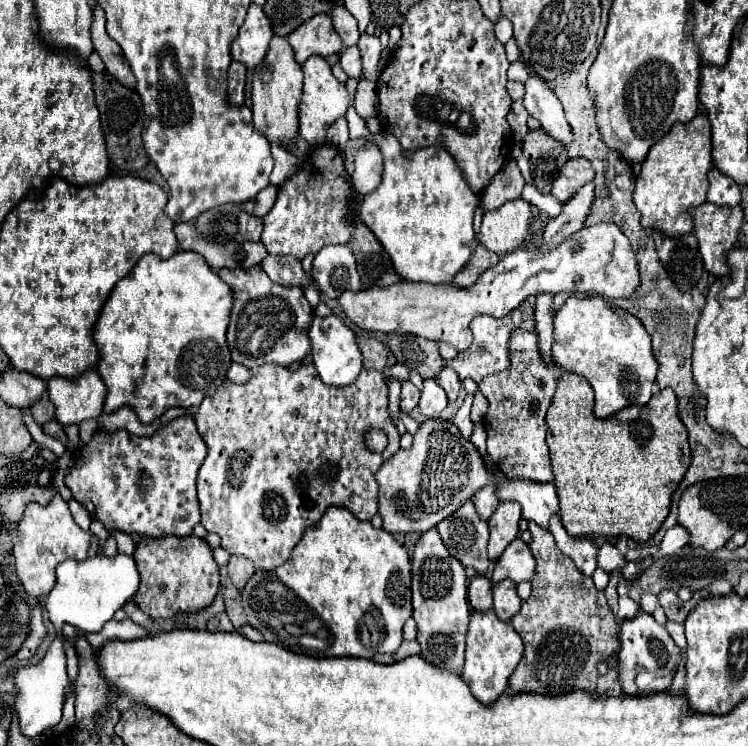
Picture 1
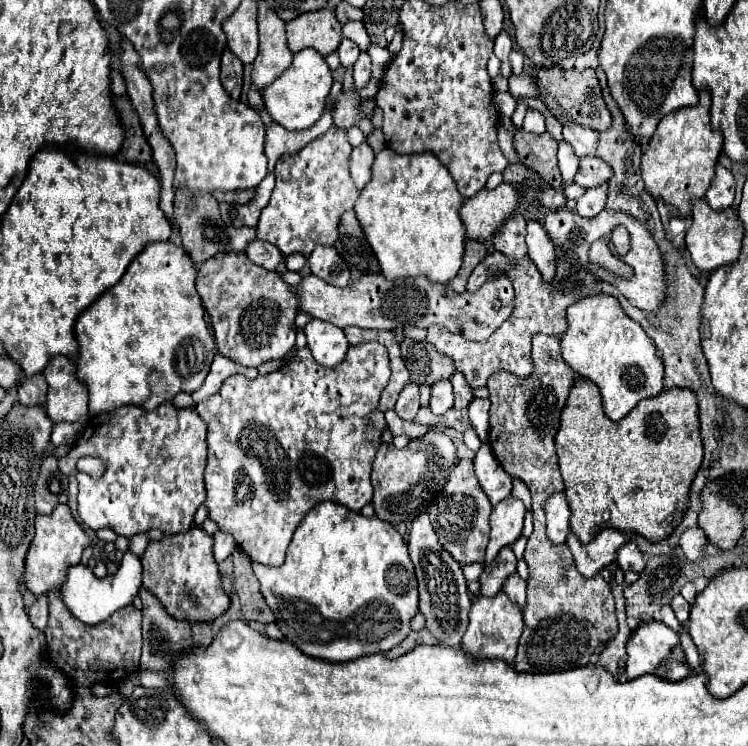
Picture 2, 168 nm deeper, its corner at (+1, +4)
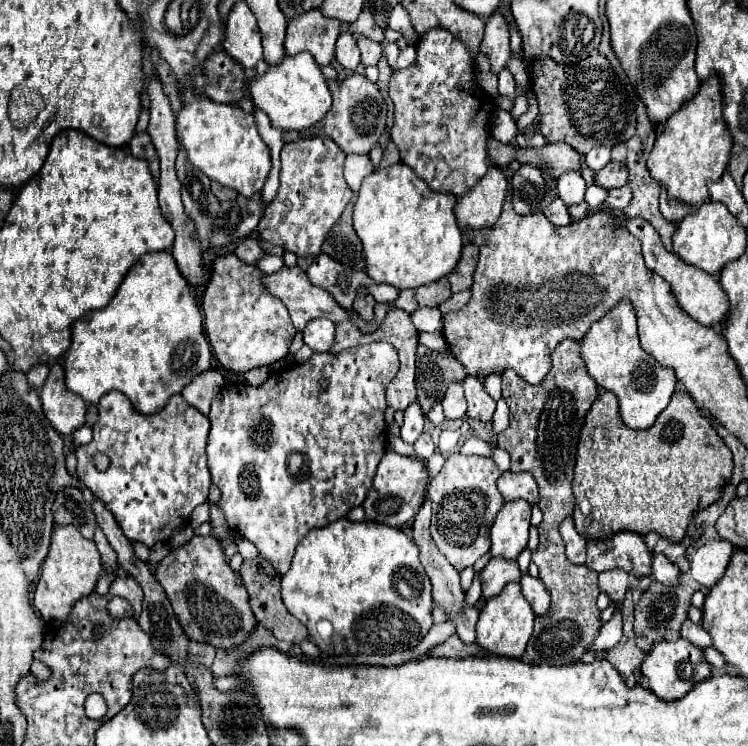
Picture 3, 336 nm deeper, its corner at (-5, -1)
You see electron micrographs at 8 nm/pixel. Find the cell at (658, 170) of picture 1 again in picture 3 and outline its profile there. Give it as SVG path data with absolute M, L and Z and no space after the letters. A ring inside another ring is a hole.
M712 74L700 84L698 94L664 124L648 156L648 172L660 186L666 188L670 198L692 206L702 206L710 200L708 180L720 180L728 166L730 150L732 136L722 120L720 80L716 74Z

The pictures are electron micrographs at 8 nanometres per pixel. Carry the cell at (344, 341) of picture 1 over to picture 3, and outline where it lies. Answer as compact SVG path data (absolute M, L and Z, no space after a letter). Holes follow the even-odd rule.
M322 318L316 322L310 322L304 328L304 342L314 352L330 352L334 338L336 338L336 326L328 320L322 320Z

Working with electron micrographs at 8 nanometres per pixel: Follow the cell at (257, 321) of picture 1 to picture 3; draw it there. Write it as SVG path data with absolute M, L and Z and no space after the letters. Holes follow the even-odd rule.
M232 252L230 254L218 254L210 264L210 278L208 278L204 300L202 300L204 326L206 326L208 340L214 348L214 354L226 370L248 372L254 368L270 366L270 364L288 356L288 348L290 348L290 342L294 340L296 328L292 326L288 308L264 288L262 278L264 278L264 272L258 266L244 264Z

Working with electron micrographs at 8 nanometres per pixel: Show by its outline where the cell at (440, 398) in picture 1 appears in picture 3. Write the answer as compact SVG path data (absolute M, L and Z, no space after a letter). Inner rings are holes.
M450 384L444 398L442 398L442 406L444 406L444 414L450 420L458 420L466 414L466 398L464 398L464 390L462 384Z

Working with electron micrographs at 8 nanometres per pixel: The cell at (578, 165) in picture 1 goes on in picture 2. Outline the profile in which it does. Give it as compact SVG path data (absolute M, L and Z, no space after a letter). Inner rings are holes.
M584 157L580 161L580 169L574 177L574 183L590 189L610 181L610 177L612 177L612 169L600 157Z

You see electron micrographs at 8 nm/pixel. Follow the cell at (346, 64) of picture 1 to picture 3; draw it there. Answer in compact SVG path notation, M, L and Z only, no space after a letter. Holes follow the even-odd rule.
M342 32L336 42L336 60L346 70L356 70L360 64L360 50L356 46L356 38L350 32Z

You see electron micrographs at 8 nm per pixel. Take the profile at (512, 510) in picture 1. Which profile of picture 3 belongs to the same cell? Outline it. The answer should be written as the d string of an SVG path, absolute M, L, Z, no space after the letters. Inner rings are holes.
M524 500L506 502L490 530L492 536L490 556L516 560L518 554L528 544L528 528L530 528L530 504Z

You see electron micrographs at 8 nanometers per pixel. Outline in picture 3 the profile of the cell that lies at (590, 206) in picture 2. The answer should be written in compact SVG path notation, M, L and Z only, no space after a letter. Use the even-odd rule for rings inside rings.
M624 186L624 188L614 188L614 190L608 190L608 196L602 204L604 210L610 210L610 212L622 212L632 200L632 192L630 192L630 186Z

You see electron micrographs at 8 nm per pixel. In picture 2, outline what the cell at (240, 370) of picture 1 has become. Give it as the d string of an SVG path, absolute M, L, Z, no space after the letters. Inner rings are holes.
M216 355L214 361L212 361L212 365L210 365L210 373L208 373L204 385L202 385L196 393L192 393L194 401L200 403L202 397L214 395L214 393L222 387L222 383L224 383L228 377L236 375L236 373L240 373L240 375L244 375L244 377L248 377L248 379L254 379L254 377L258 375L258 369L256 369L256 367L242 367L242 365L230 361L230 359L222 357L222 355Z

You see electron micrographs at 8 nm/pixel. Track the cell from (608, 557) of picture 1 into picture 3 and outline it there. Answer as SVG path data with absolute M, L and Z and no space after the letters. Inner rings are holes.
M652 554L652 580L662 582L662 584L676 584L680 576L680 570L666 560L666 556L662 554Z

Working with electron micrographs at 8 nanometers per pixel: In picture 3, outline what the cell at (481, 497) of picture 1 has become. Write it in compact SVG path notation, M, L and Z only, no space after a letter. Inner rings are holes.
M504 472L498 478L498 490L504 500L526 500L530 504L538 502L538 486L528 472Z

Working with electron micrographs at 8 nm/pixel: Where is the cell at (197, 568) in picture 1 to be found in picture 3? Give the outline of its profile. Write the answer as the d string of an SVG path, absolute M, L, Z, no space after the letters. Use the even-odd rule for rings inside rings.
M194 536L184 546L170 550L154 570L164 592L190 640L202 640L216 648L232 648L248 638L256 628L256 618L248 606L242 578L234 574L214 536Z

